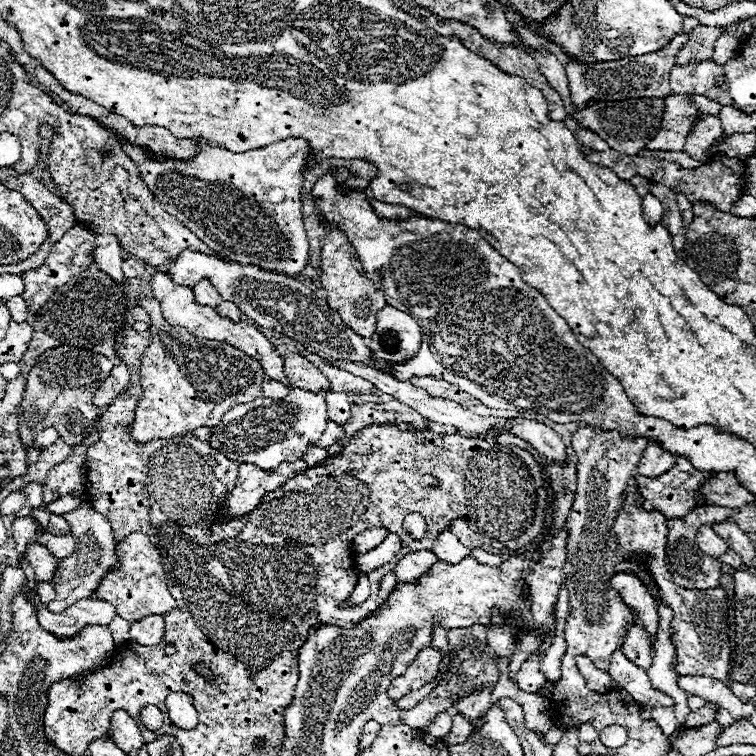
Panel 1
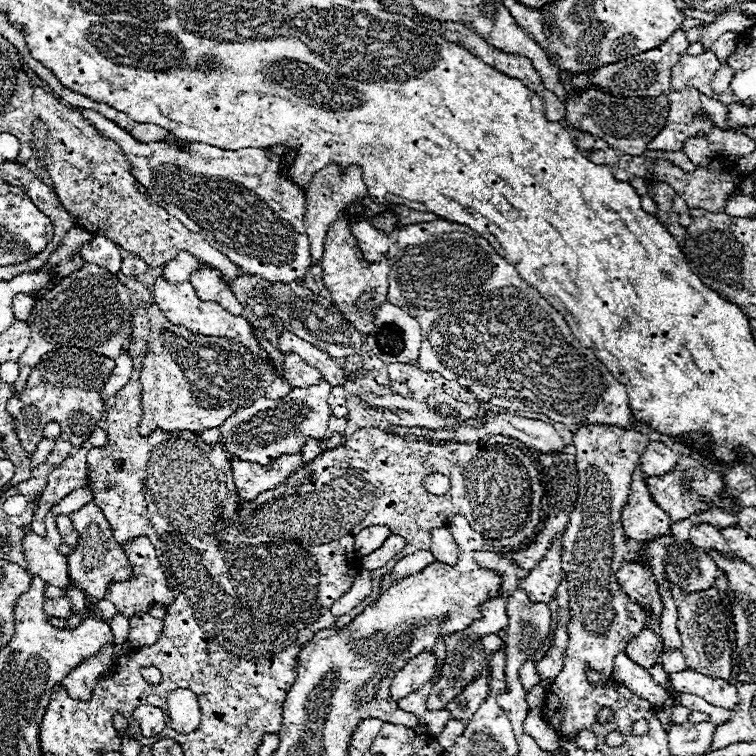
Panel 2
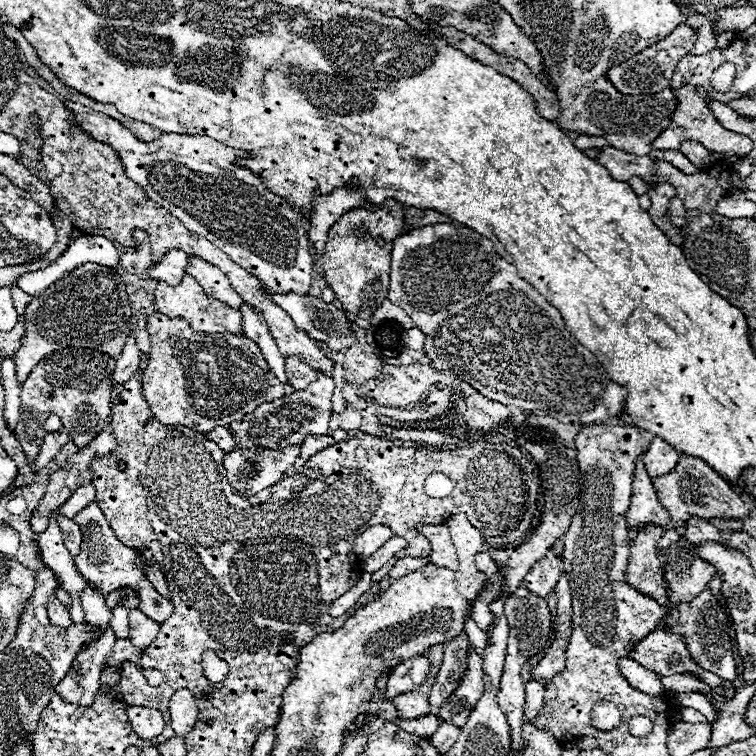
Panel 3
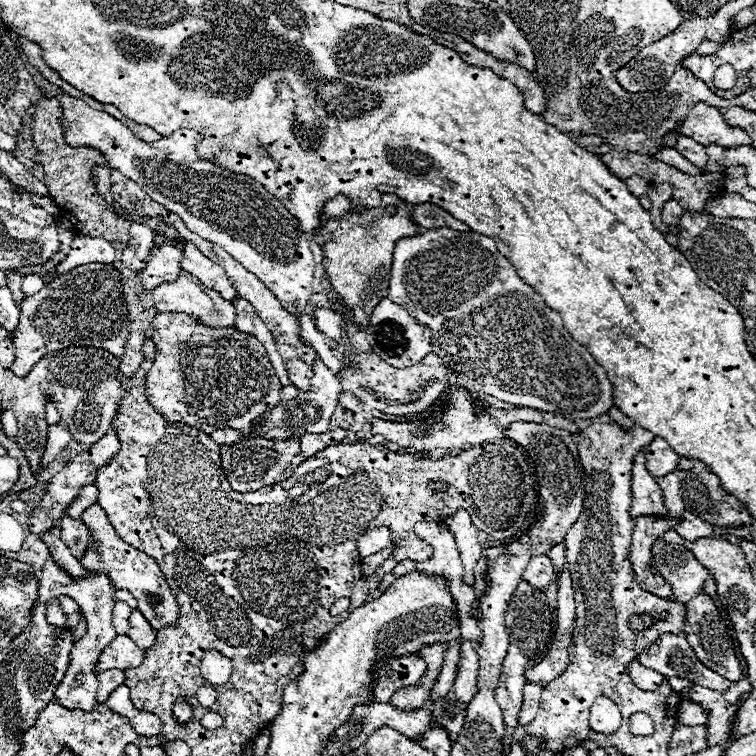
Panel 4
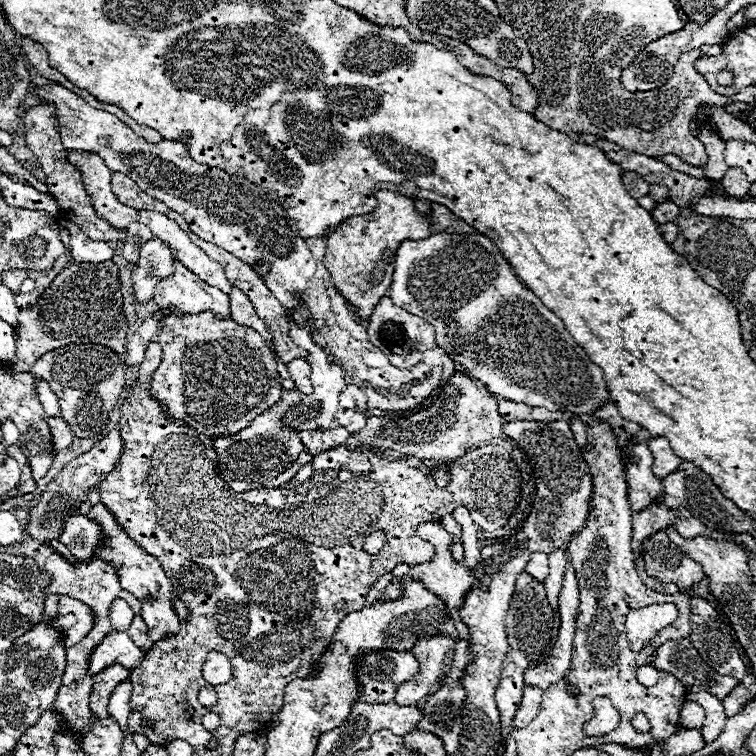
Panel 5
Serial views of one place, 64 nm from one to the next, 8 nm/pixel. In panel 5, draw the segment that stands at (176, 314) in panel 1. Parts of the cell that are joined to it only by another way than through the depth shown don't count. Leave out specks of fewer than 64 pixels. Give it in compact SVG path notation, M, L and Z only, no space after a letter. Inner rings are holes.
M174 260L174 274L164 278L154 290L154 302L158 306L174 304L186 314L200 314L202 310L214 310L220 318L230 316L228 296L216 286L208 286L186 266Z

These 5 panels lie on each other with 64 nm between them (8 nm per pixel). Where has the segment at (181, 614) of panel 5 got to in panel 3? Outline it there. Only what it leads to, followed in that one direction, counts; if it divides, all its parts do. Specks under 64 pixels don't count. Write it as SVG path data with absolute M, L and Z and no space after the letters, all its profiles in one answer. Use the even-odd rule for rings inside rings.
M96 502L88 504L84 510L80 510L74 520L82 526L82 532L84 532L84 540L82 540L82 550L80 554L74 558L74 562L78 562L78 570L82 570L84 578L88 584L94 584L94 586L102 586L102 594L108 594L116 588L134 588L138 592L138 598L140 598L140 610L154 622L162 624L166 622L172 614L174 614L174 606L172 606L172 600L160 596L156 592L156 588L152 586L152 582L144 576L144 570L146 570L146 562L140 554L136 554L136 550L128 548L126 544L122 544L114 530L110 528L104 512L98 508Z

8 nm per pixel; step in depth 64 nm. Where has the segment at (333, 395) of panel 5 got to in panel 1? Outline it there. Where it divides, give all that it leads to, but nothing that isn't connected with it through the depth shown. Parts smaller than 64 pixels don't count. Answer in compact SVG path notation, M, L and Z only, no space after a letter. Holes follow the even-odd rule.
M292 388L284 400L256 398L254 402L234 406L228 410L220 422L214 426L210 446L218 448L232 462L250 462L264 470L272 470L280 462L294 462L302 458L310 442L318 442L328 422L326 392L310 392ZM298 420L298 422L296 422Z

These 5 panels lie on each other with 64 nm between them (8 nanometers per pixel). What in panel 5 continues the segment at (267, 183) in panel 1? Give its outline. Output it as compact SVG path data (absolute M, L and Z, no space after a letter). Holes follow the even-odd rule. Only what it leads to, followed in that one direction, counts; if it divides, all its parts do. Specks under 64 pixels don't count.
M56 82L50 86L36 86L34 96L44 104L56 106L56 122L64 150L96 152L104 158L112 172L126 174L146 194L162 200L170 210L182 214L196 236L210 244L224 246L224 250L230 250L236 258L246 260L250 266L258 258L266 258L272 266L270 278L264 278L268 290L286 310L292 312L294 320L302 324L302 316L294 310L294 292L304 294L306 282L314 276L316 260L310 254L306 240L300 238L296 222L288 218L278 202L270 202L270 198L266 198L266 190L246 178L234 178L218 168L196 164L186 150L186 136L180 142L146 142L120 118L106 110L88 106L80 96Z

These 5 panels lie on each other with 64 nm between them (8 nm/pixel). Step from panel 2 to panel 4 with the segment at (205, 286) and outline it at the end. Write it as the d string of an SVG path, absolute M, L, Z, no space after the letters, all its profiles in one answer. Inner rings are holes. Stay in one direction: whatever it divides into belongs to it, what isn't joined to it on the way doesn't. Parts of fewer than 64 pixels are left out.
M186 242L184 250L182 250L182 268L190 270L190 274L194 274L204 286L216 288L230 302L236 298L236 290L228 282L228 276L224 274L222 266L212 262L210 258L206 258L192 242Z

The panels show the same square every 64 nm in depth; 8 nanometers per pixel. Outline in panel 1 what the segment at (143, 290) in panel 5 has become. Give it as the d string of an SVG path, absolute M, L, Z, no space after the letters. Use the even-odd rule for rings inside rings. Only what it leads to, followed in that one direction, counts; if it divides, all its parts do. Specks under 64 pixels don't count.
M184 250L172 262L172 270L168 270L168 274L174 280L174 284L184 284L190 288L198 280L210 278L210 282L218 286L222 298L230 298L230 302L244 310L244 314L250 316L262 328L280 330L286 338L300 342L308 350L318 350L318 354L322 352L330 358L368 364L370 350L364 344L364 338L354 336L354 330L342 324L338 312L332 312L326 300L316 298L310 288L306 288L302 282L294 282L294 278L262 272L258 270L258 266L240 266L238 262L208 258L190 250Z

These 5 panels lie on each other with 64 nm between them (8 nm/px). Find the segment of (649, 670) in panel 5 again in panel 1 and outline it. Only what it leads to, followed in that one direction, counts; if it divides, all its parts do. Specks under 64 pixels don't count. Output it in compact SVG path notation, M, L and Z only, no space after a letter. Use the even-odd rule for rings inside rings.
M616 650L614 656L612 656L610 676L612 676L612 680L618 680L620 686L630 696L638 698L638 702L642 702L644 706L646 704L655 707L672 707L674 705L674 700L670 696L652 688L648 674L642 668L638 668L636 664L632 664L630 660L626 660L626 656L620 650Z

